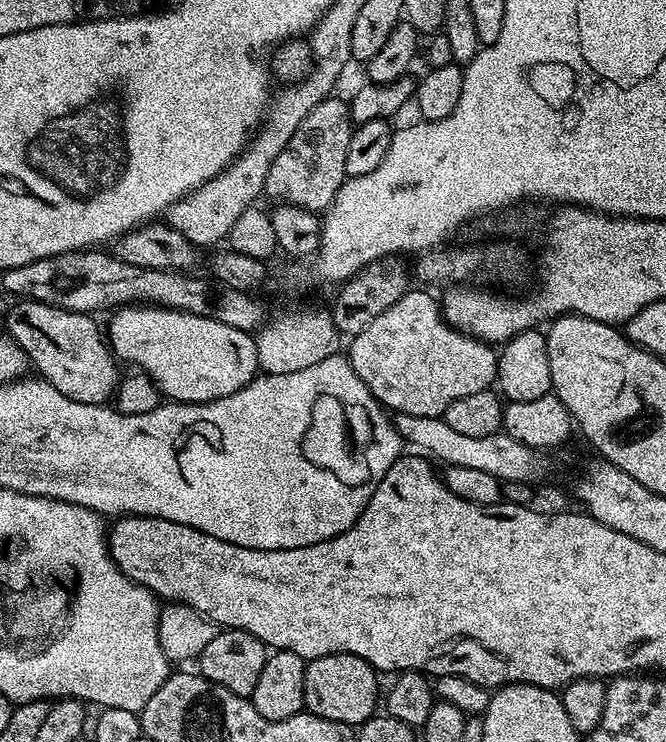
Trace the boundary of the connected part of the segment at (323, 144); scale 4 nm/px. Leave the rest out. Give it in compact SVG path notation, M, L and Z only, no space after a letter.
M324 100L298 126L294 138L274 158L270 174L266 174L263 195L273 196L273 201L297 204L313 214L323 213L346 179L346 150L350 150L350 138L354 123L349 116L349 105L343 100Z

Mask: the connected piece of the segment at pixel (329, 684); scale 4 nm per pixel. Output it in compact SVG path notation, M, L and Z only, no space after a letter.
M349 652L326 654L304 665L304 706L314 716L333 720L341 726L359 726L378 708L382 696L381 677L365 660Z

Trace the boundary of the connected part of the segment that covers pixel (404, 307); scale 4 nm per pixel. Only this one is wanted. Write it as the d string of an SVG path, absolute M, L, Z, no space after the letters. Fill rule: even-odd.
M409 290L404 293L386 314L378 314L362 334L351 337L352 344L346 349L348 360L354 366L358 378L366 382L366 386L374 394L374 398L393 413L401 412L411 416L443 417L450 402L458 402L458 398L466 398L469 394L487 392L496 382L496 361L498 352L491 344L476 340L473 336L465 336L463 332L452 327L444 318L441 305L431 296L431 291Z

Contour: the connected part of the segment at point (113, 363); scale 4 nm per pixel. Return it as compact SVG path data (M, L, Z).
M17 299L13 304L16 305L8 312L7 335L27 356L29 365L40 371L37 372L39 379L50 382L54 390L66 394L66 398L74 398L74 402L107 405L115 397L122 372L116 369L118 361L106 343L101 329L100 332L96 329L96 324L92 321L95 319L89 313L62 310L37 300Z

